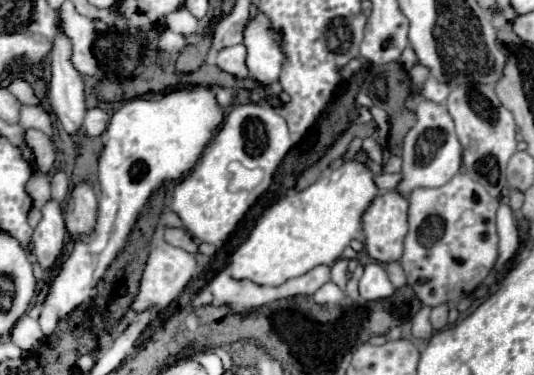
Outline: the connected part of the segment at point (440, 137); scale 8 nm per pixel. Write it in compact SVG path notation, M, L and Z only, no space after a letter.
M420 101L416 107L416 125L404 137L402 151L402 183L398 191L408 195L416 187L440 187L450 181L462 167L462 145L454 131L454 121L446 113L446 103Z

